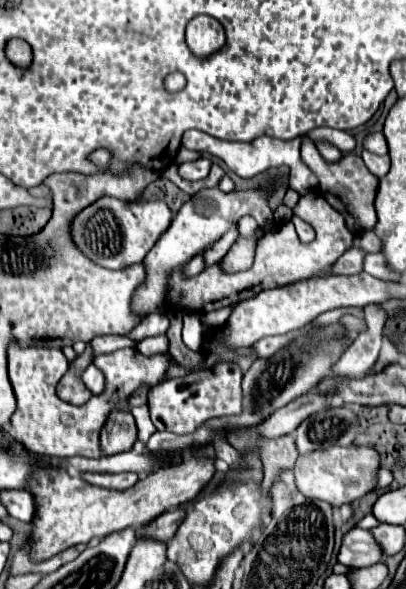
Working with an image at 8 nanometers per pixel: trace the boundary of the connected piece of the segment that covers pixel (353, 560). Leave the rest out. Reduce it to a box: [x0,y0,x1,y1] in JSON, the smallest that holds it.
[337,527,385,567]

